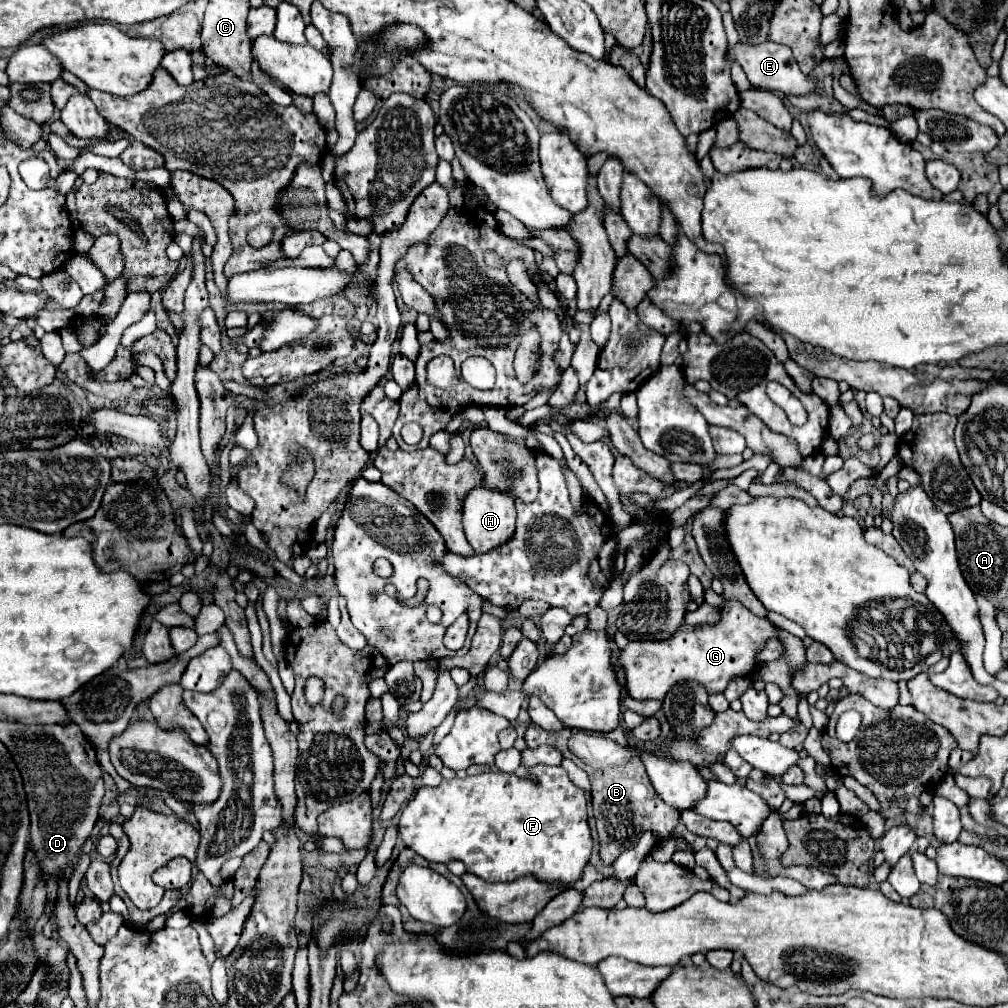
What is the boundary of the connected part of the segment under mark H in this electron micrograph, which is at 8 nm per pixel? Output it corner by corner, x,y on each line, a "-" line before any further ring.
477,486
467,494
467,498
463,498
463,528
465,528
467,540
479,554
491,552
503,546
505,542
509,542
511,536
515,534
515,520
517,520
515,502
505,492
489,490
487,486

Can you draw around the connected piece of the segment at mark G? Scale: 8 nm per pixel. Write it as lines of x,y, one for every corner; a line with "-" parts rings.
729,600
721,612
723,612
723,618
715,626
695,626
695,628
685,626
665,642
629,642
619,654
619,662
625,670
627,694
635,700
663,700
667,690
671,690
671,686
679,684
681,680
695,680
703,684
709,694
717,694
725,690
729,680
737,676
751,676
751,670
755,670
757,666
757,658
755,658
757,650
763,648
767,638
777,636
777,626
765,618
751,614
737,600

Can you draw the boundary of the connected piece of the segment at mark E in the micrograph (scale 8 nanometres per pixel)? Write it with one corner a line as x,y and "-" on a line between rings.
761,42
761,44
735,44
735,46
729,46
727,48
727,62
733,64
733,62
739,62
741,68
745,70
749,82
755,86
755,88
767,88
767,90
777,90
777,92
783,92
783,94
809,94
809,92
817,92
815,88
815,82
809,80
797,66
791,50
787,50
787,46
779,46
775,42

